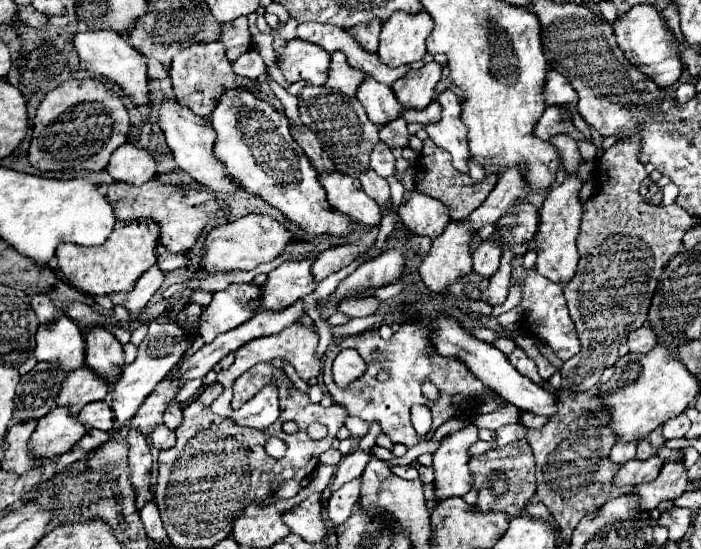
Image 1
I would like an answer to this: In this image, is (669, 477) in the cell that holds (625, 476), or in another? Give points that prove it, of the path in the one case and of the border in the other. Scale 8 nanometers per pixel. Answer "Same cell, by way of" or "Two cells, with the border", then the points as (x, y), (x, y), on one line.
Two cells, with the border (633, 486), (639, 485), (639, 483), (651, 482), (657, 479), (659, 473), (661, 473), (661, 469), (663, 468), (664, 462)

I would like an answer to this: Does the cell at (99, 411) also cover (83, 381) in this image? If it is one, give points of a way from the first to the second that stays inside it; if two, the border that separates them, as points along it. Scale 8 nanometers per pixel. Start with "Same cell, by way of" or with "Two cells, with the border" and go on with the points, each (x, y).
Two cells, with the border (77, 418), (79, 416), (80, 410), (83, 409), (83, 407), (87, 405), (87, 403), (108, 399)

